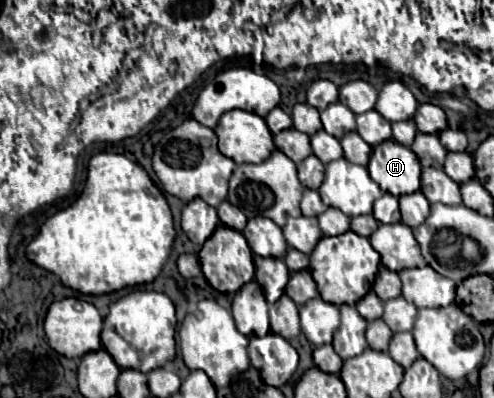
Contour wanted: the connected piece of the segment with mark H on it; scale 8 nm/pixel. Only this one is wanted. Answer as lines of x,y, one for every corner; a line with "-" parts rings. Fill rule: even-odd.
385,140
377,146
373,146
371,160
367,164
371,178
379,184
383,192
391,192
393,196
403,196
403,194
413,194
421,188
421,164
415,152
395,140

